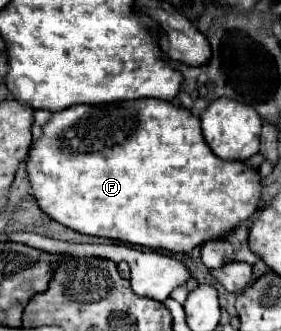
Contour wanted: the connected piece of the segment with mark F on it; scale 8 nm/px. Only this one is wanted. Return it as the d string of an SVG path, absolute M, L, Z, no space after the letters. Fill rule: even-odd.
M141 98L141 100L129 100L129 102L117 102L117 104L95 104L95 106L77 104L61 112L53 112L49 122L41 128L41 136L31 144L29 158L27 158L27 174L29 174L29 182L31 182L31 190L37 206L59 224L81 234L103 236L111 240L121 240L125 244L163 248L163 250L183 252L183 254L189 254L195 246L201 246L207 240L223 238L227 232L235 228L235 224L249 220L257 212L257 202L261 196L261 178L257 170L247 168L245 162L227 162L217 158L201 134L199 118L193 116L189 110L175 106L173 102L165 102L157 98Z

